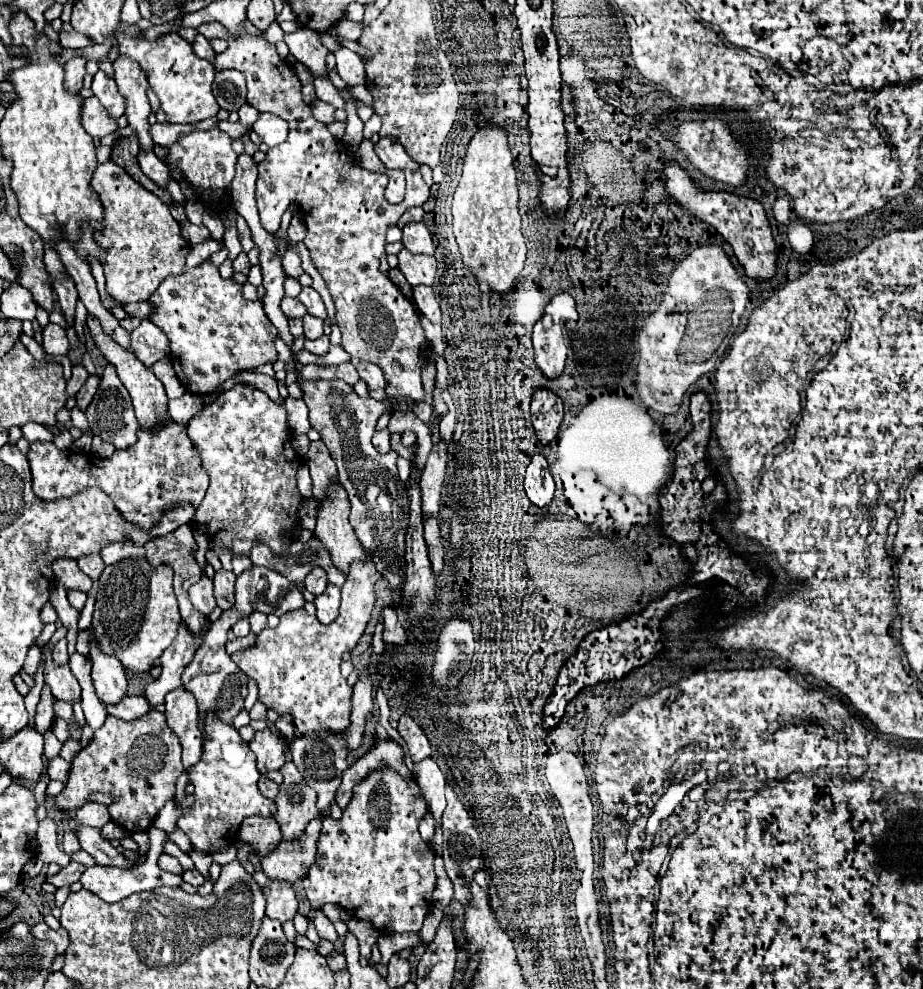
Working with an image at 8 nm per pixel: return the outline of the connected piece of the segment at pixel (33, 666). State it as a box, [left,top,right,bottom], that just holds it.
[25,646,41,676]

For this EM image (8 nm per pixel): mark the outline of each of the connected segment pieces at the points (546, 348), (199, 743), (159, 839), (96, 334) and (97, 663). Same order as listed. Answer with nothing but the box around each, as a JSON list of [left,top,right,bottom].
[[533,292,577,380],[165,688,203,768],[79,826,183,904],[87,314,167,428],[89,632,127,704]]

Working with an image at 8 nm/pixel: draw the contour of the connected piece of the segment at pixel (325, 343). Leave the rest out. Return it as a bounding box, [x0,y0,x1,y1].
[305,336,329,356]

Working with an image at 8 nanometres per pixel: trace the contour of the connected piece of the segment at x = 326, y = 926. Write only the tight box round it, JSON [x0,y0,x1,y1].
[313,910,339,942]

